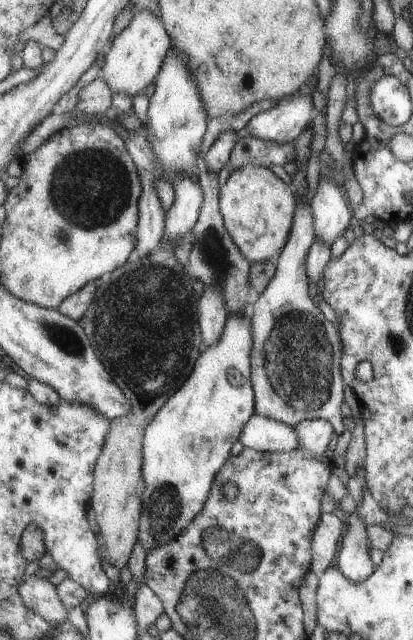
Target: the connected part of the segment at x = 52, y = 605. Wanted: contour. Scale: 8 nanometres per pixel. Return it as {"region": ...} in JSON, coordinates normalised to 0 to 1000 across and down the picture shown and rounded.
{"region":[[[85,898],[70,902],[48,916],[44,934],[121,973],[162,972],[165,950],[148,938],[140,919],[119,905]]]}

